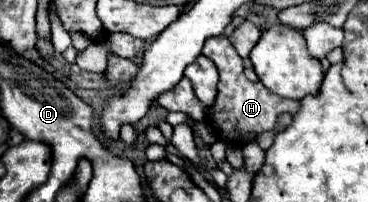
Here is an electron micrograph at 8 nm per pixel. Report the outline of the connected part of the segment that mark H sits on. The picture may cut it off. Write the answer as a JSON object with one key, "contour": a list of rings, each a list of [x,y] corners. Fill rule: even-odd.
{"contour":[[[216,36],[206,40],[202,54],[206,58],[210,58],[220,74],[220,82],[218,82],[218,94],[214,104],[208,108],[204,122],[212,128],[214,136],[218,140],[236,144],[236,146],[244,146],[250,134],[262,134],[268,132],[276,126],[276,120],[280,114],[288,112],[288,114],[296,114],[300,110],[300,100],[290,100],[290,98],[282,98],[274,92],[270,92],[260,80],[258,82],[250,82],[244,76],[244,64],[242,58],[238,56],[238,52],[234,50],[234,46],[230,44],[230,40],[226,36]]]}

